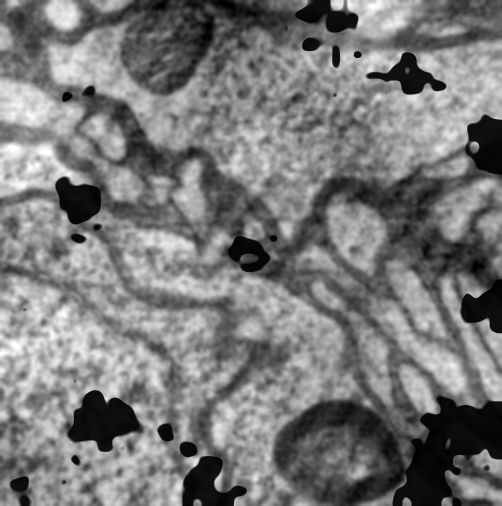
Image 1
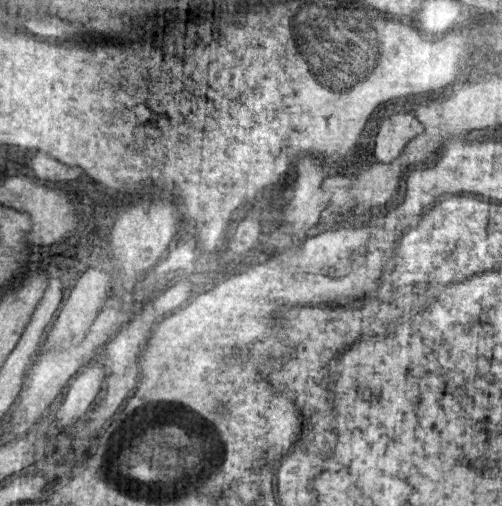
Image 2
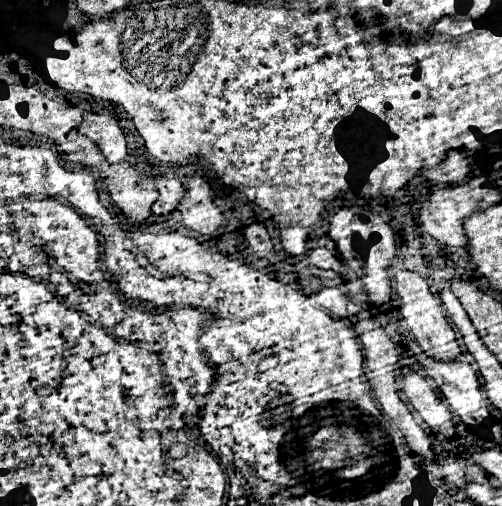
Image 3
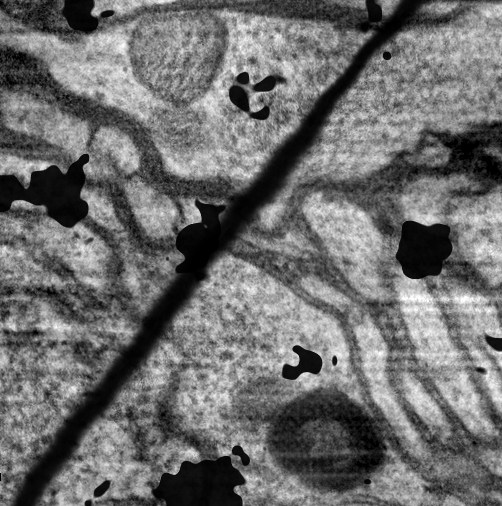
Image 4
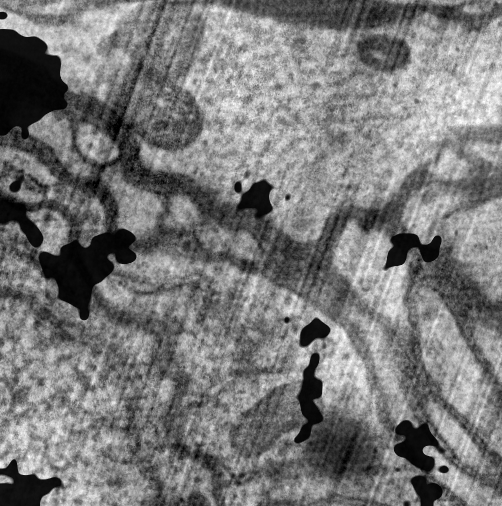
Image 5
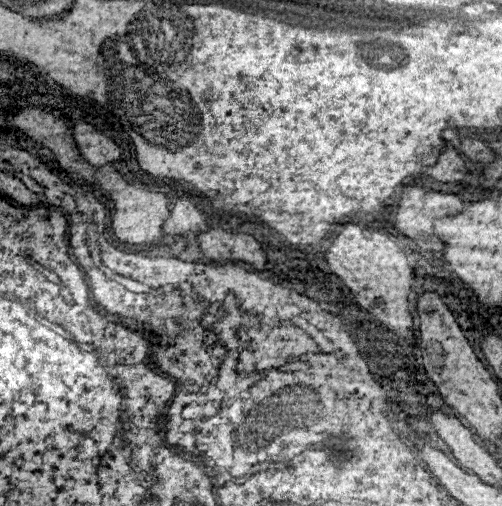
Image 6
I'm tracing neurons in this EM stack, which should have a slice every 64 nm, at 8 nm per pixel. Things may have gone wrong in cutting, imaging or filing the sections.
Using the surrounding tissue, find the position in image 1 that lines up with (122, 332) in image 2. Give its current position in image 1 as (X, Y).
(379, 332)

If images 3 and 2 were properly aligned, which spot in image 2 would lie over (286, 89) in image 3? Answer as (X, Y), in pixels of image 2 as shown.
(215, 89)

